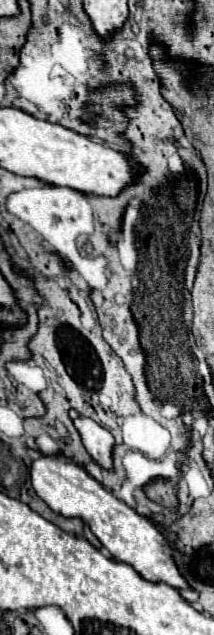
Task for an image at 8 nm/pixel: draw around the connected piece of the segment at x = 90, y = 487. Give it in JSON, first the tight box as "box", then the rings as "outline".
{"box":[30,455,192,589],"outline":[[[40,455],[32,463],[30,477],[36,495],[42,501],[46,501],[52,511],[56,511],[62,517],[80,517],[84,523],[88,523],[92,533],[102,541],[102,545],[114,559],[128,563],[146,581],[166,583],[176,589],[192,589],[172,557],[170,541],[160,533],[160,529],[146,517],[138,515],[124,501],[116,499],[82,467],[70,463],[62,455]]]}

